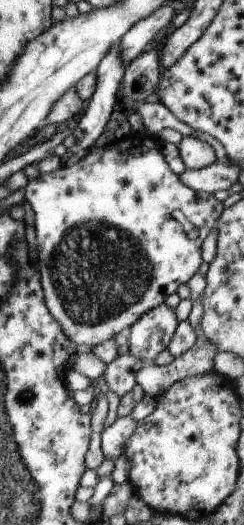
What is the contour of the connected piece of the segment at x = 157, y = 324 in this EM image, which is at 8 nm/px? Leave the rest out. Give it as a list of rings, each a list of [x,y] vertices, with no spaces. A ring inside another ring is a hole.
[[[161,304],[155,306],[151,311],[147,310],[131,327],[128,351],[132,356],[138,357],[142,362],[150,364],[159,352],[167,349],[178,321],[173,310]]]

